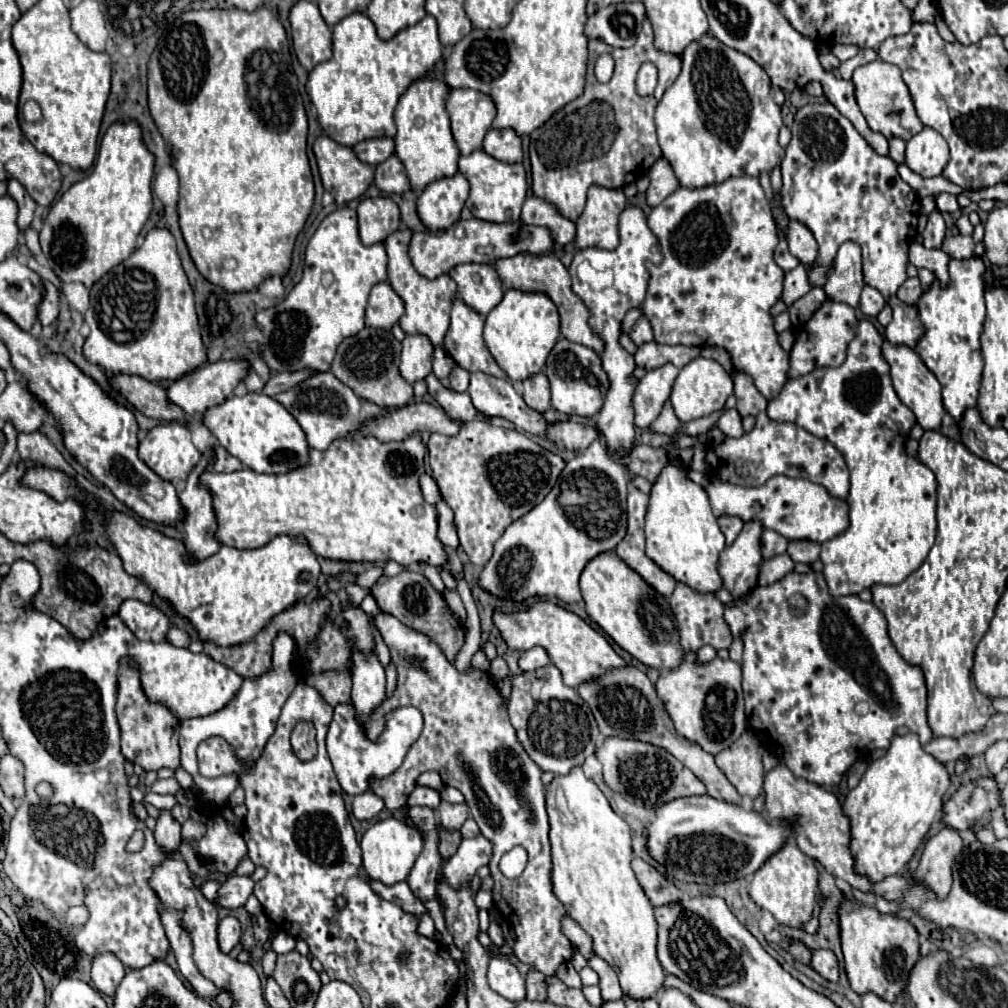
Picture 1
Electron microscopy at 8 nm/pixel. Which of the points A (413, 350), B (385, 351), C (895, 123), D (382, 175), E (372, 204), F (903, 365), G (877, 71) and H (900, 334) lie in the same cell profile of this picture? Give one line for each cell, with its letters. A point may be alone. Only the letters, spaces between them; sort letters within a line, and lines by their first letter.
A
B
C G
D
E
F
H

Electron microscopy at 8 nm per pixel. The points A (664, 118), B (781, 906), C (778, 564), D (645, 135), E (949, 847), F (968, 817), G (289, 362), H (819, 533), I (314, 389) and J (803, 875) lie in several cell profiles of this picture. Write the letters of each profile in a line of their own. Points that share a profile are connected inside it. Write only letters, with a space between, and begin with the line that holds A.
A
B J
C
D
E
F
G
H
I

